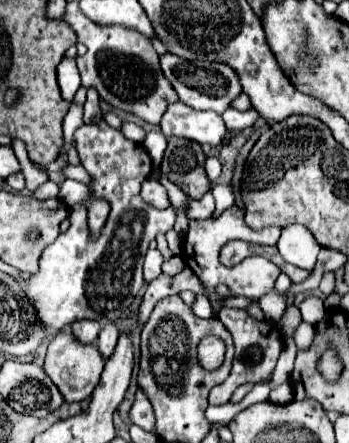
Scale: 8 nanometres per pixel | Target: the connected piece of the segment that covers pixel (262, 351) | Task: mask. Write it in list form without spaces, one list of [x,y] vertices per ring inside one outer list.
[[[221,308],[219,310],[219,320],[225,324],[225,328],[233,336],[235,360],[233,360],[233,368],[231,368],[229,378],[209,392],[209,404],[211,406],[227,404],[231,394],[235,392],[235,388],[245,384],[245,382],[257,384],[257,382],[265,380],[271,374],[271,368],[275,368],[279,352],[283,350],[283,336],[281,336],[279,328],[271,322],[257,322],[245,310],[239,310],[239,308]]]

